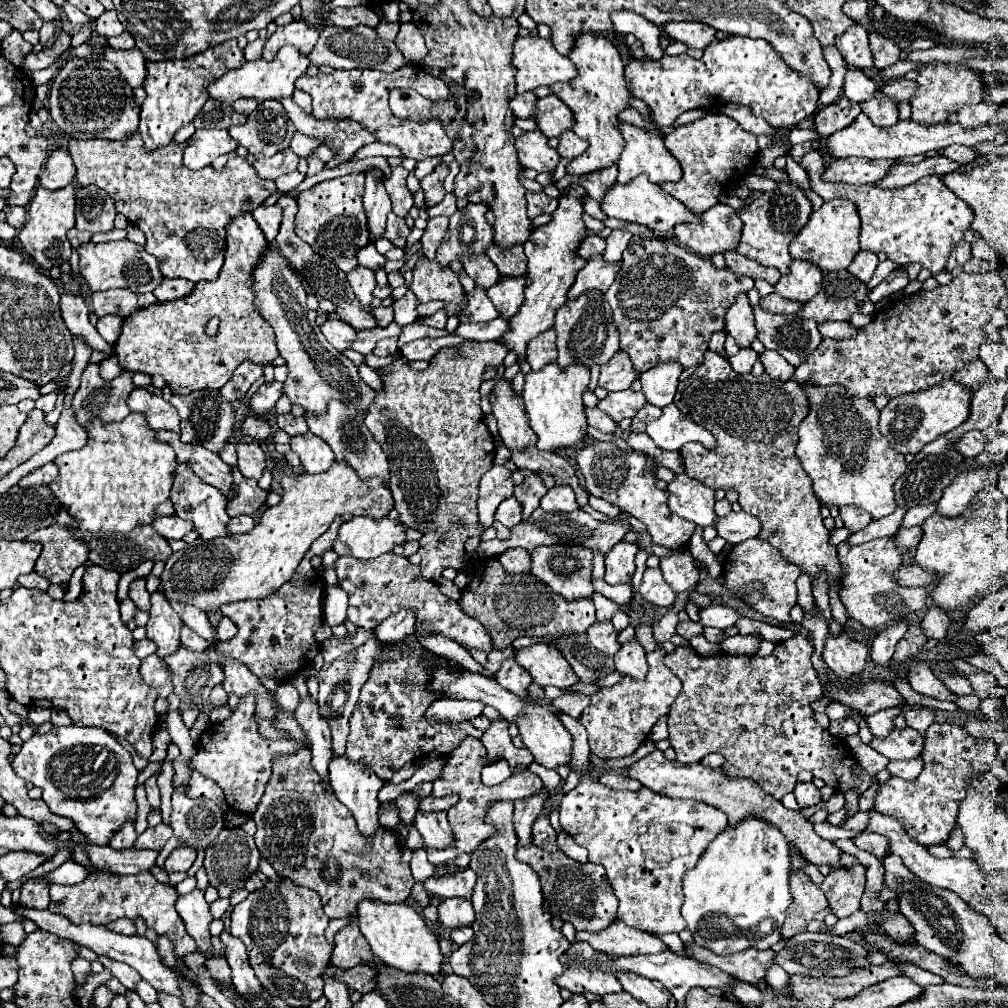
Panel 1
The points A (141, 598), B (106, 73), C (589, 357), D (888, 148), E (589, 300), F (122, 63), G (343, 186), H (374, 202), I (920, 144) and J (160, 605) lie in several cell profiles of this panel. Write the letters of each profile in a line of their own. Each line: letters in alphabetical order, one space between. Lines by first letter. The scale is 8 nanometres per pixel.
A
B
C E
D I
F
G
H
J

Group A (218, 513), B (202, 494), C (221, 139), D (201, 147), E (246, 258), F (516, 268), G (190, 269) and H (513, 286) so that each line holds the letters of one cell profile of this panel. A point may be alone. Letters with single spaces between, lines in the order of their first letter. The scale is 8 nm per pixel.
A B
C D
E
F
G
H

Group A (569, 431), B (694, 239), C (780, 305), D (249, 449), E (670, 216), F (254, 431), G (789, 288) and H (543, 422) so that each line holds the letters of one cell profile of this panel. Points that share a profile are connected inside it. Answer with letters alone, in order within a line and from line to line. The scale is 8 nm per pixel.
A H
B
C
D
E
F
G

